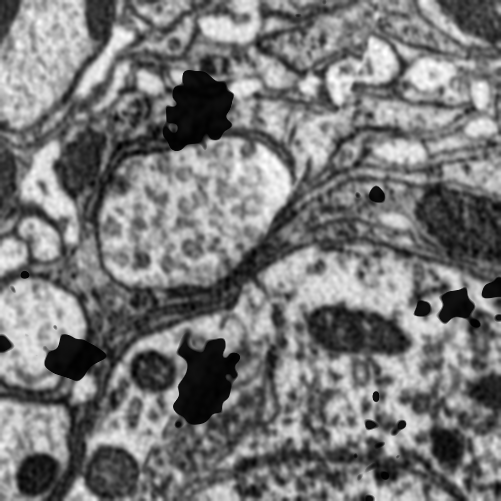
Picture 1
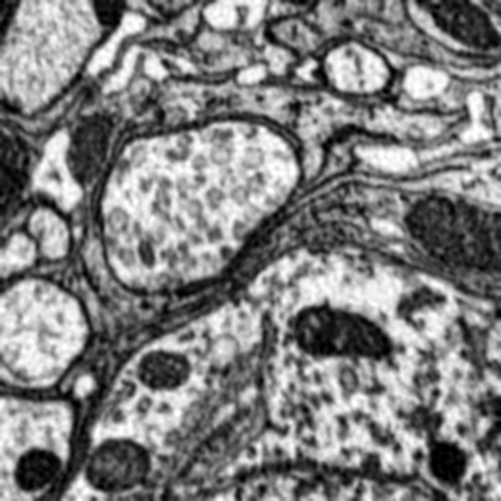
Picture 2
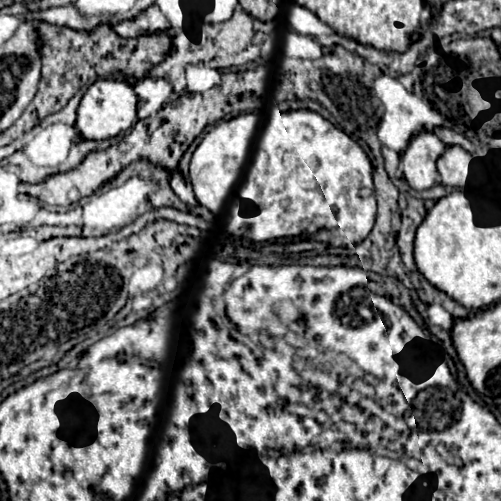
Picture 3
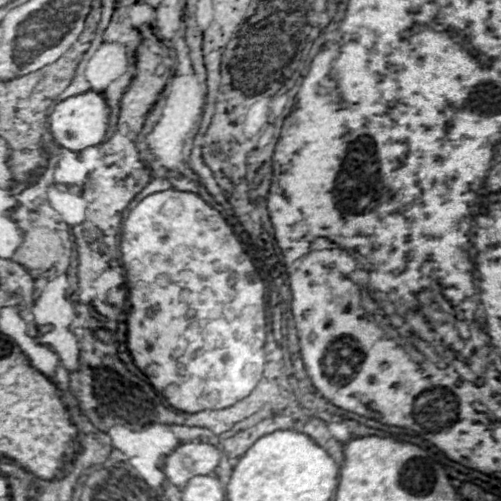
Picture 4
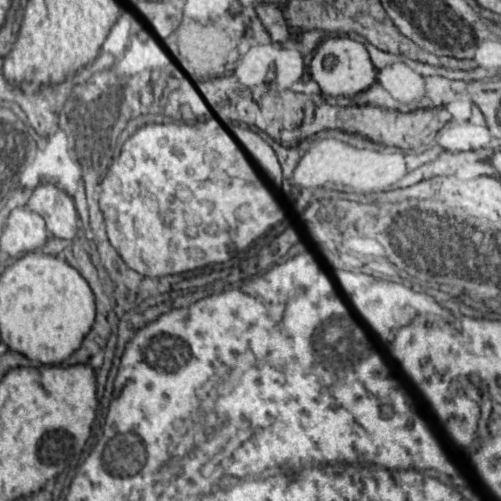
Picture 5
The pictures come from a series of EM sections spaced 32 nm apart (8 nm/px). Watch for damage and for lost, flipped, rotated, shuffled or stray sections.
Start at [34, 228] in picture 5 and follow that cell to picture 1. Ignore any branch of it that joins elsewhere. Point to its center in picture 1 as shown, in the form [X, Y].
[7, 259]

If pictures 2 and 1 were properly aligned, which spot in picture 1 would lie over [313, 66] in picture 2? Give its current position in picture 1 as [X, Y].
[311, 79]

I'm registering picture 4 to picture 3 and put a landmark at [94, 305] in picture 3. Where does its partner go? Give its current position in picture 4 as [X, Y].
[275, 62]

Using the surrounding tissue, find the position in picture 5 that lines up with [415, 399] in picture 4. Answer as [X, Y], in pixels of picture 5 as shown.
[133, 433]

